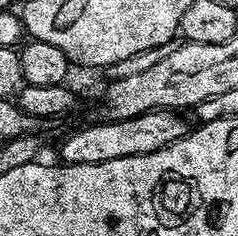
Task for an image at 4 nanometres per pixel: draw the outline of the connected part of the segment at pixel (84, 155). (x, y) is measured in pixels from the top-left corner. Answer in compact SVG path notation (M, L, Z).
M154 109L133 119L100 120L100 125L91 125L88 129L79 129L69 134L59 145L58 160L69 165L109 163L109 159L125 159L161 151L189 132L189 124L183 117L186 116L174 109Z

